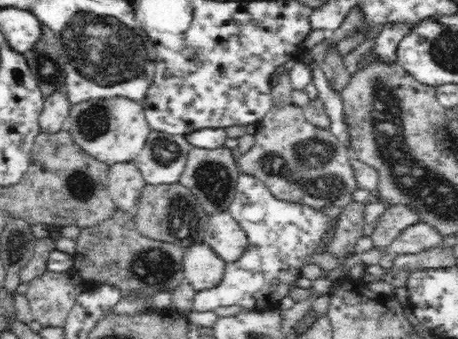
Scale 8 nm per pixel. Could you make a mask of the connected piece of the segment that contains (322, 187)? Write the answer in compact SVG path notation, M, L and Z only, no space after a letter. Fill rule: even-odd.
M287 73L279 76L278 84L272 87L274 107L256 124L258 133L254 134L255 145L247 153L237 154L237 165L241 174L260 179L271 191L271 194L280 201L298 203L314 208L321 207L348 207L352 201L352 193L358 189L355 171L351 168L351 155L348 148L338 142L338 139L329 129L320 129L306 120L303 107L292 105L292 91Z

